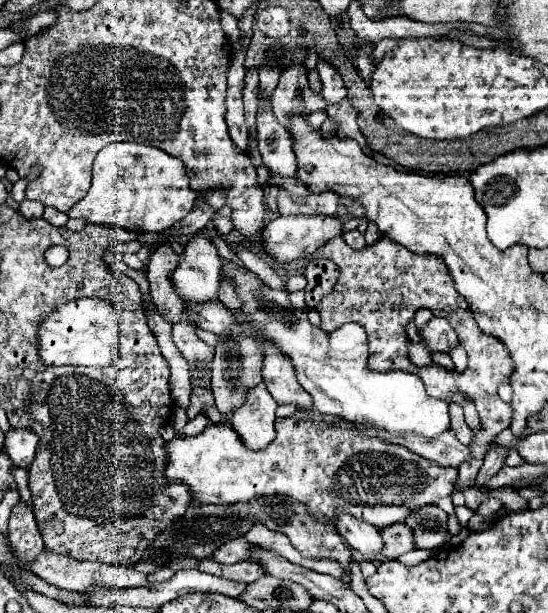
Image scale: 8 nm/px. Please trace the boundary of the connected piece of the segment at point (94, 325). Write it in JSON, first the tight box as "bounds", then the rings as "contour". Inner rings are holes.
{"bounds":[39,298,117,366],"contour":[[[79,298],[59,306],[39,328],[39,354],[47,366],[109,366],[117,356],[117,314],[109,302]]]}

